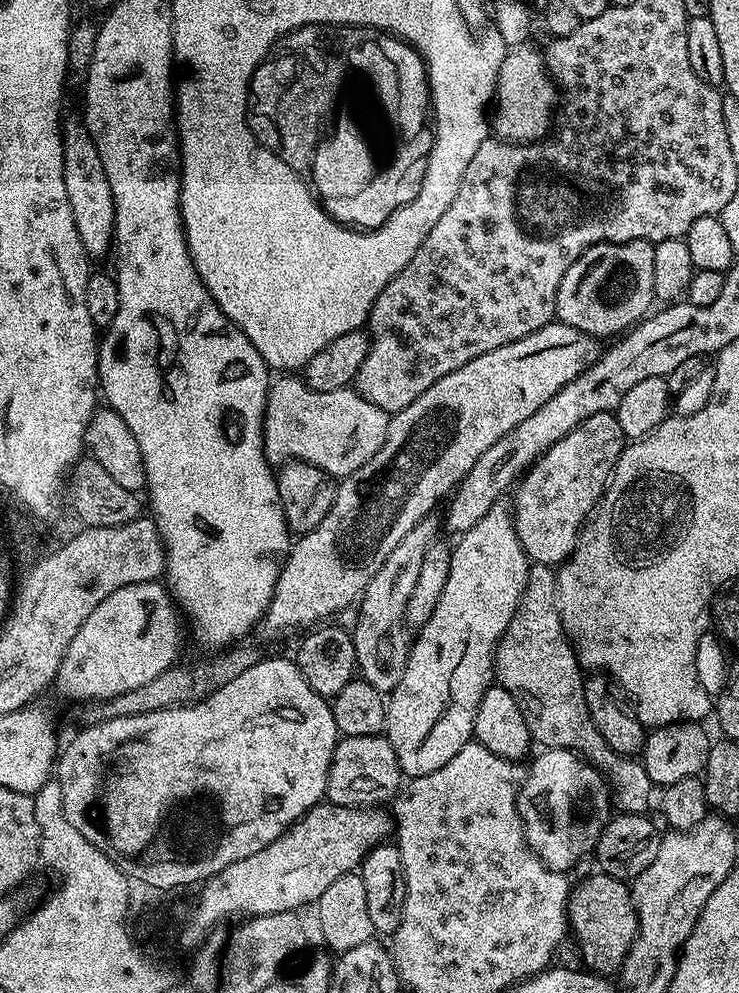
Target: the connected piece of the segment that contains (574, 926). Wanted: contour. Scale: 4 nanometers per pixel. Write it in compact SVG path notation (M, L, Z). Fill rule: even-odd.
M602 871L596 876L588 876L580 885L571 889L568 898L568 926L571 935L576 935L576 944L580 947L580 956L584 959L583 967L599 975L611 977L619 973L622 962L636 937L636 907L632 901L632 889L627 883Z

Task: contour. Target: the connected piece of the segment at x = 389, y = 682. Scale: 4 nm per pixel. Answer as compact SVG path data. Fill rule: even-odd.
M433 514L418 521L414 530L409 530L406 538L402 538L402 542L398 542L398 546L390 550L386 562L378 566L378 574L370 578L358 601L360 613L356 616L356 628L351 629L356 666L362 679L379 692L391 694L406 670L410 647L410 632L408 636L409 629L404 619L406 602L410 602L410 594L414 594L414 585L418 583L418 573L422 570L422 554L426 554L426 550L439 537L436 536L439 532L442 532L439 515Z

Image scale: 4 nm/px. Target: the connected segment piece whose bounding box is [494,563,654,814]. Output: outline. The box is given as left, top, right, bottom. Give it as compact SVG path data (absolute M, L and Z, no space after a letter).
M533 563L528 570L524 593L520 596L518 606L514 610L514 618L510 618L510 626L496 643L496 658L494 661L494 680L499 687L510 690L514 702L518 702L518 710L522 710L522 718L530 730L533 741L541 749L561 748L570 750L577 756L583 756L602 773L610 785L614 804L624 814L644 814L649 810L648 803L653 803L654 785L650 774L646 774L643 763L635 759L619 756L617 752L602 738L602 730L594 726L594 718L590 718L590 706L586 706L584 693L584 677L582 665L577 657L573 641L564 630L560 621L560 605L556 599L556 572L553 565Z

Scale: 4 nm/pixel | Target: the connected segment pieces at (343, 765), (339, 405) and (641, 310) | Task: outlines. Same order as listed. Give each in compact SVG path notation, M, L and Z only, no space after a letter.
M387 735L345 736L337 739L324 791L327 803L347 808L384 806L395 797L401 787L400 763Z
M284 374L281 380L271 381L266 406L264 407L264 456L269 464L283 466L293 460L302 464L313 464L333 478L349 476L358 470L382 446L388 433L389 413L384 412L374 402L362 398L355 387L338 390L314 390L296 374Z
M647 240L592 244L566 270L558 286L555 319L597 338L616 338L645 319L651 304L654 304L652 244Z

